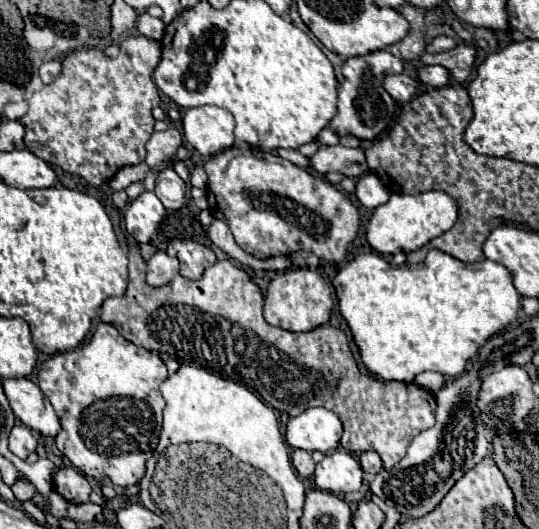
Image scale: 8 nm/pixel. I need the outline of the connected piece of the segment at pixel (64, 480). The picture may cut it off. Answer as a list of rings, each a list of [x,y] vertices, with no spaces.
[[[63,467],[57,471],[55,489],[71,503],[87,503],[91,495],[91,485],[83,473],[73,467]]]

